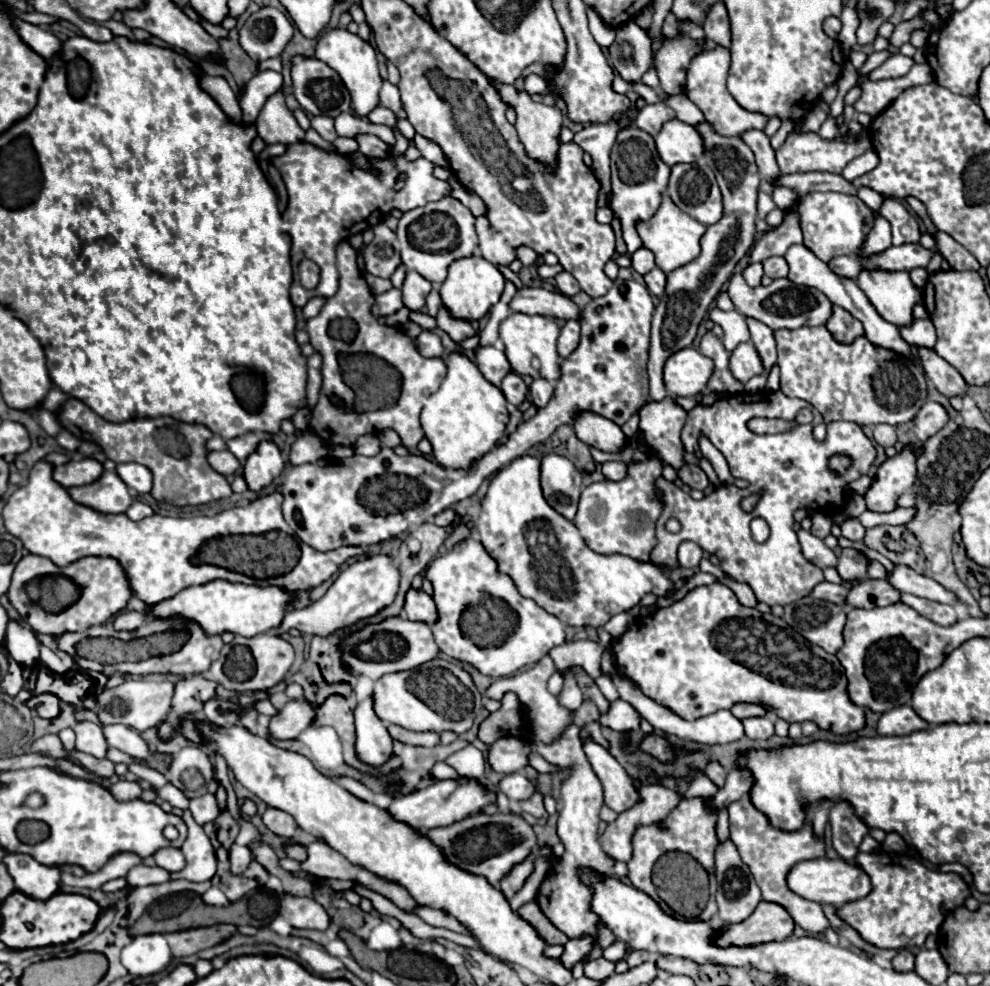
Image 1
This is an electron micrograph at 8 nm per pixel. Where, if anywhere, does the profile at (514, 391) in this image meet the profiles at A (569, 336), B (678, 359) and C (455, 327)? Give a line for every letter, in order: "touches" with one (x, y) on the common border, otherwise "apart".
A: apart
B: apart
C: apart

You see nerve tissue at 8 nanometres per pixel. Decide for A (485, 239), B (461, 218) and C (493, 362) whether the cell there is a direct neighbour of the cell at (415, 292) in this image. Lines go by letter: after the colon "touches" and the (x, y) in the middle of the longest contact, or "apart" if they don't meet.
A: apart
B: touches (420, 274)
C: apart

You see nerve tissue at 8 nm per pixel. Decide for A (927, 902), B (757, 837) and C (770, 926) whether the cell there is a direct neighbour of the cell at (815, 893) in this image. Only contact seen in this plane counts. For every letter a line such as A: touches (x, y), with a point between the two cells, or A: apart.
A: touches (869, 879)
B: touches (794, 891)
C: apart

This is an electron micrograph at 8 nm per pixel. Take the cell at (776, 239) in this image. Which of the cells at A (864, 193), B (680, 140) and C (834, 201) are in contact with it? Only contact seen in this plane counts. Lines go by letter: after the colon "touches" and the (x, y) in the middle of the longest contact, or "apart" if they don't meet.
A: apart
B: apart
C: touches (800, 224)

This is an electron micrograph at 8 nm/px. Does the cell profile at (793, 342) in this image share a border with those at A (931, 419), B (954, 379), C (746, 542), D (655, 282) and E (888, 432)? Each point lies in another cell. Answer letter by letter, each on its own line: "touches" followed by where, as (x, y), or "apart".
A: touches (919, 410)
B: touches (922, 367)
C: touches (805, 401)
D: apart
E: touches (884, 423)

